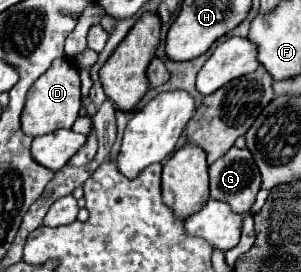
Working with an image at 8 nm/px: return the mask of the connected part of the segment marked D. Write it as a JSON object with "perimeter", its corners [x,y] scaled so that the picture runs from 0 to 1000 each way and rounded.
{"perimeter":[[[206,206],[173,228],[173,243],[140,272],[113,316],[100,324],[100,346],[86,360],[86,390],[73,412],[73,478],[100,500],[146,500],[166,485],[186,485],[199,471],[239,471],[246,441],[259,434],[266,404],[266,272],[246,250],[246,235]]]}

